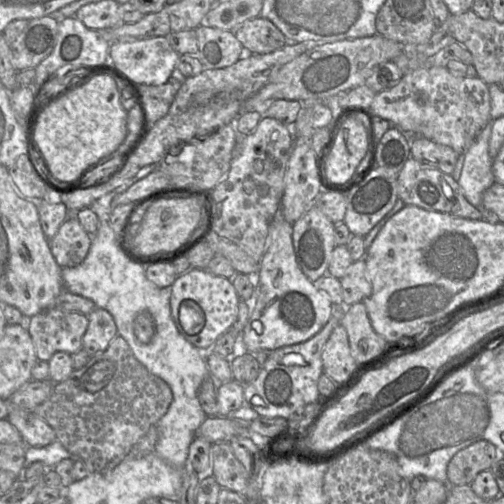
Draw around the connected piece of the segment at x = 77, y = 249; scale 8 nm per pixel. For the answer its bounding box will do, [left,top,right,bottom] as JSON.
[50,215,92,268]

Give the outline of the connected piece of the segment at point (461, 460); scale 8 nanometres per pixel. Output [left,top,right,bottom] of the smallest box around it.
[447,440,501,485]

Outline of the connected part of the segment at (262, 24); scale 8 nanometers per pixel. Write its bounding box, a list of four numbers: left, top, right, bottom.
[234,17,288,54]

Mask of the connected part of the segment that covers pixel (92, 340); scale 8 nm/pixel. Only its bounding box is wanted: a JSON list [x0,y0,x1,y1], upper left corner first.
[82,307,118,357]

